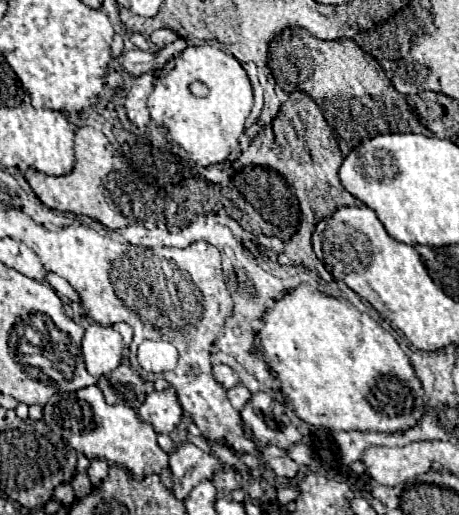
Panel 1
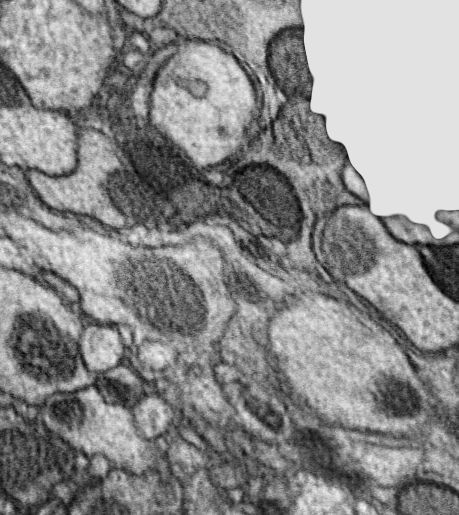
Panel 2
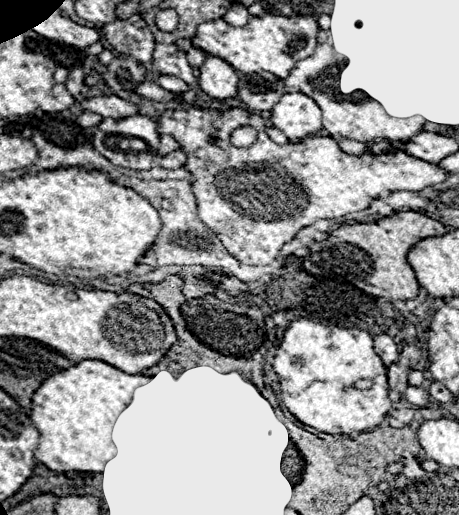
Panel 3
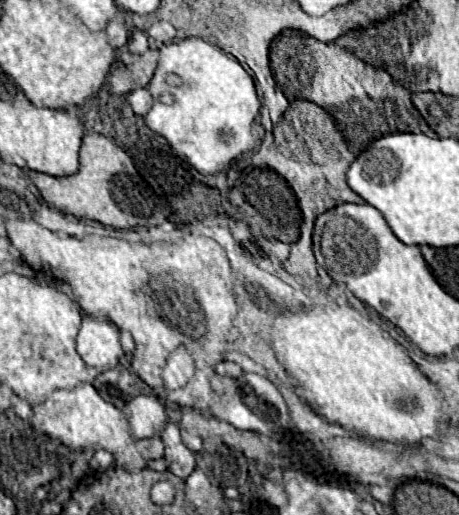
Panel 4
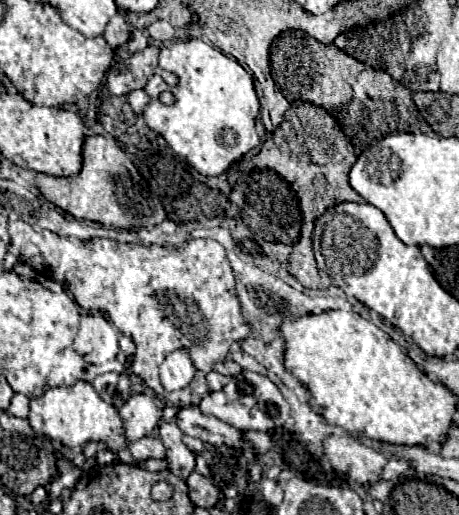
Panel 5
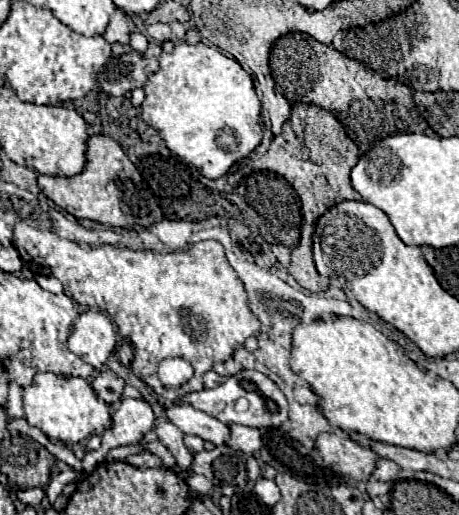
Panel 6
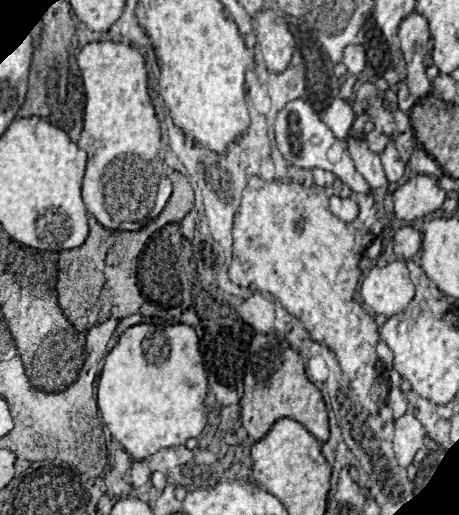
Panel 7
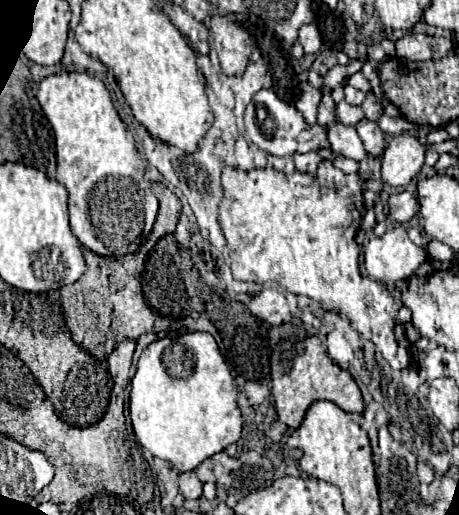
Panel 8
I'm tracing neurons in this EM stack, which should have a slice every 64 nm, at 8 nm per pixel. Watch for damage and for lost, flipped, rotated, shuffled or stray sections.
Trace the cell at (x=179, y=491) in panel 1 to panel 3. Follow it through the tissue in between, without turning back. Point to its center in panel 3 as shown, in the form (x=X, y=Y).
(x=167, y=59)

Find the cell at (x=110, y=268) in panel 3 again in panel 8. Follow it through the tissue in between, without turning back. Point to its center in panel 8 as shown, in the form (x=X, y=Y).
(x=155, y=66)

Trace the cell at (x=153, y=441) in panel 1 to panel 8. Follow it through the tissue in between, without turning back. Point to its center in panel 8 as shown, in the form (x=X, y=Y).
(x=451, y=213)

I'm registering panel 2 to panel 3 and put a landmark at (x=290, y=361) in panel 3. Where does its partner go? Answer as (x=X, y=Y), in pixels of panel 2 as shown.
(x=230, y=138)

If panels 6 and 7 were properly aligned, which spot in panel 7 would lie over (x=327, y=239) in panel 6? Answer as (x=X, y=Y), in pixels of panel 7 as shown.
(x=143, y=209)

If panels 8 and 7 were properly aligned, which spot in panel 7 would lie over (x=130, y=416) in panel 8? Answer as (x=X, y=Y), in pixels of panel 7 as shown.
(x=97, y=390)

